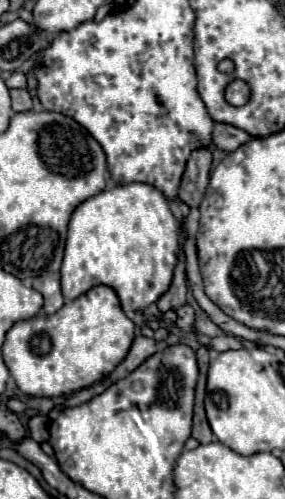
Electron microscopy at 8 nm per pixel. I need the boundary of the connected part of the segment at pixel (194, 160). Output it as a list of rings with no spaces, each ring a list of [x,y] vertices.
[[[209,146],[195,148],[191,152],[191,158],[187,162],[181,188],[179,188],[179,198],[189,206],[197,208],[203,200],[205,188],[209,184],[209,170],[211,170],[211,150]]]

